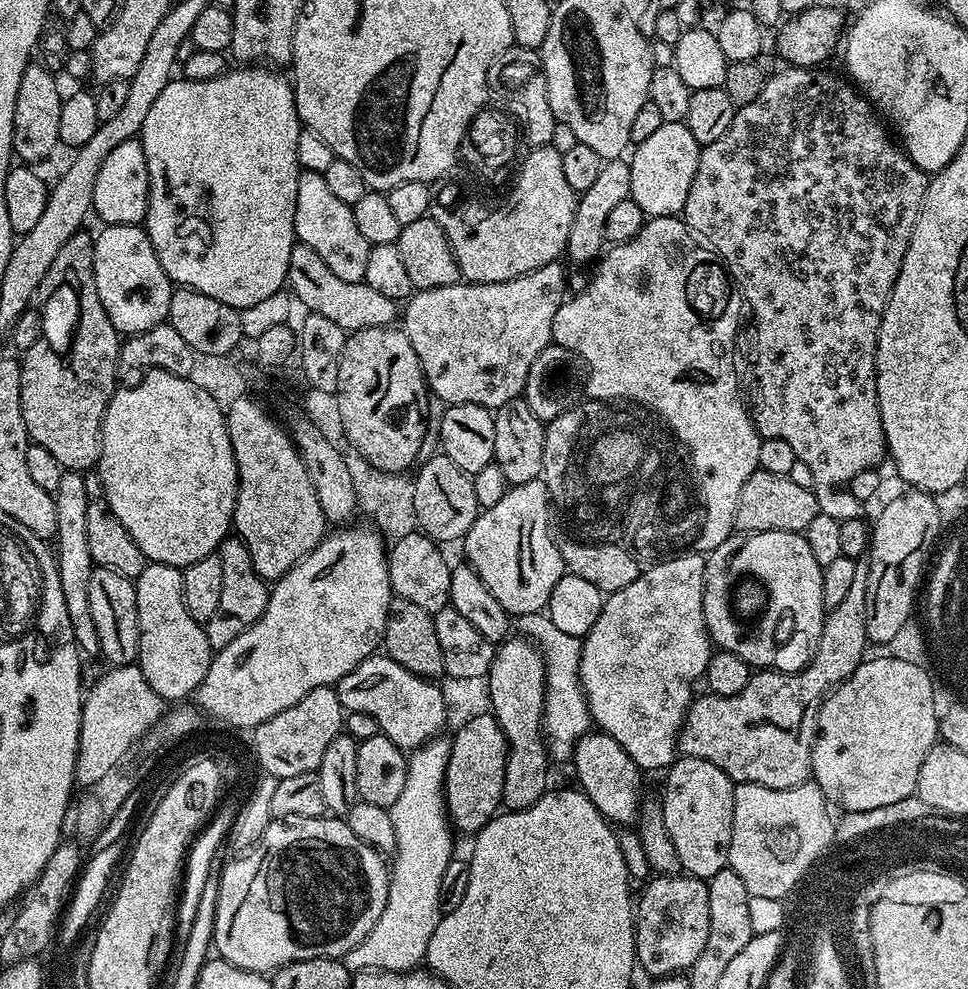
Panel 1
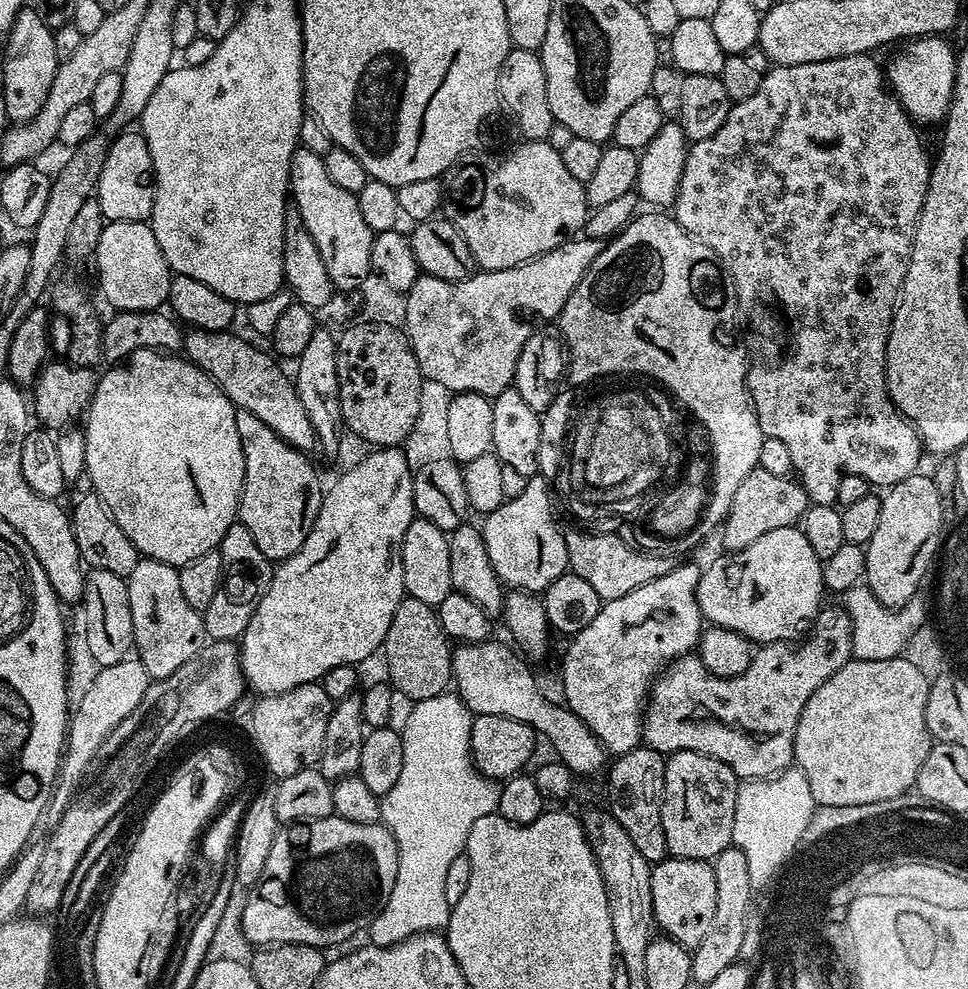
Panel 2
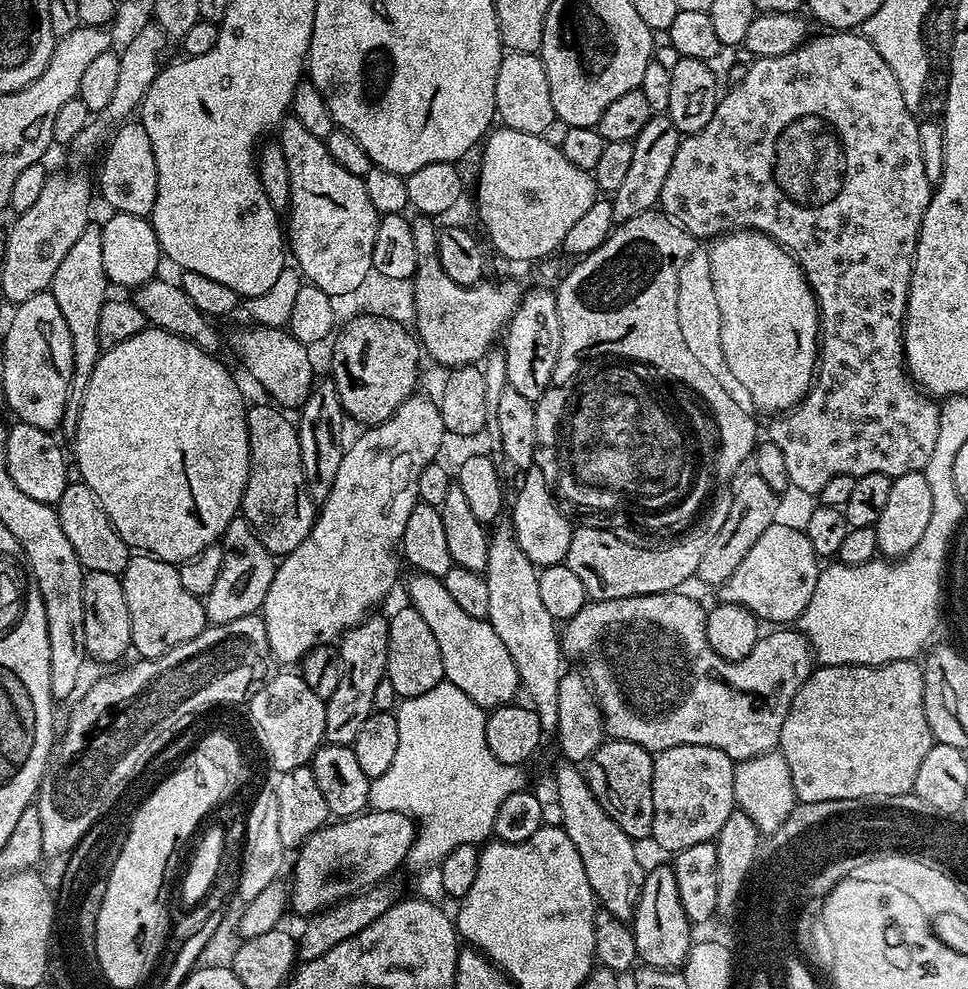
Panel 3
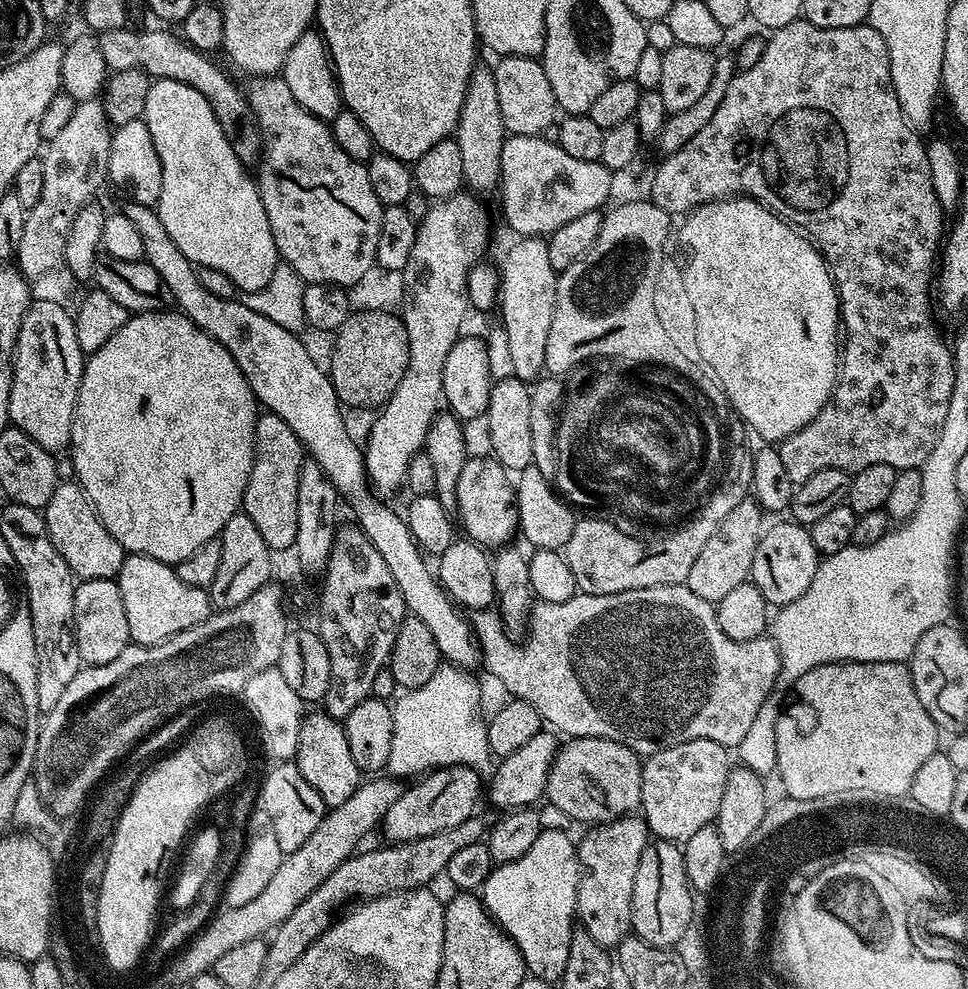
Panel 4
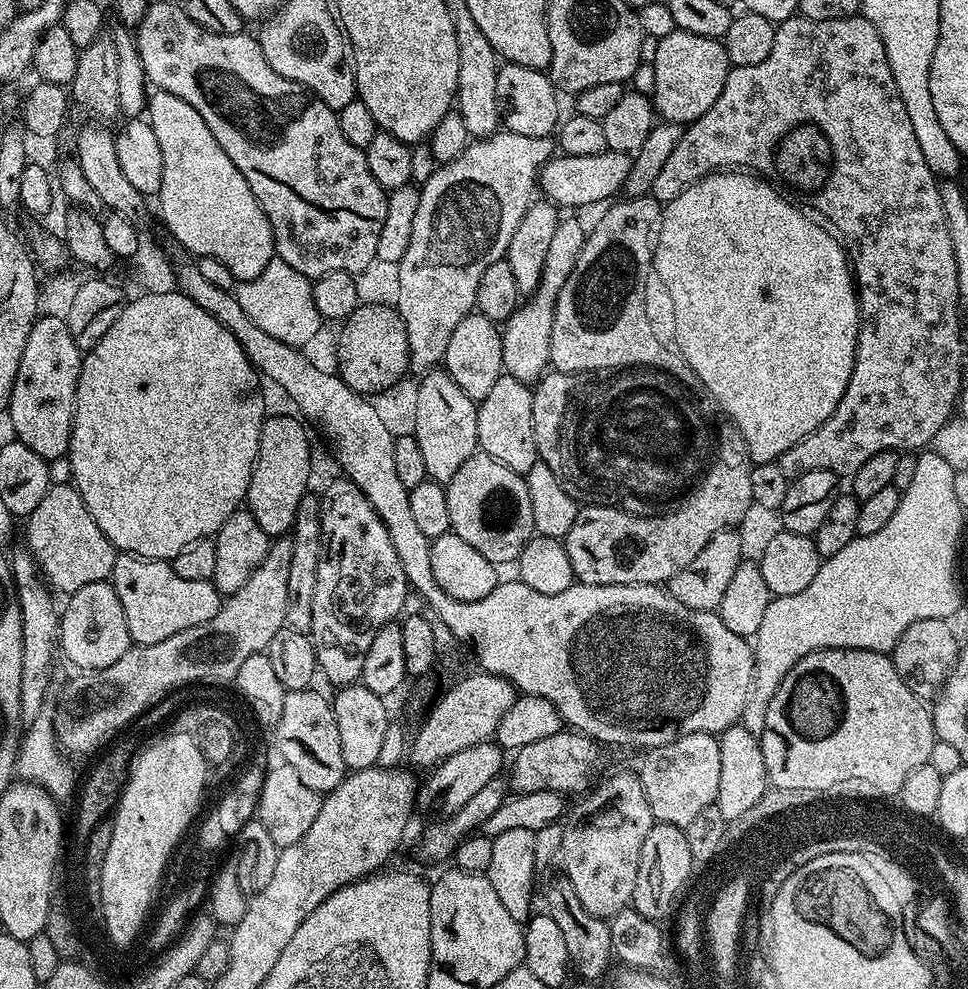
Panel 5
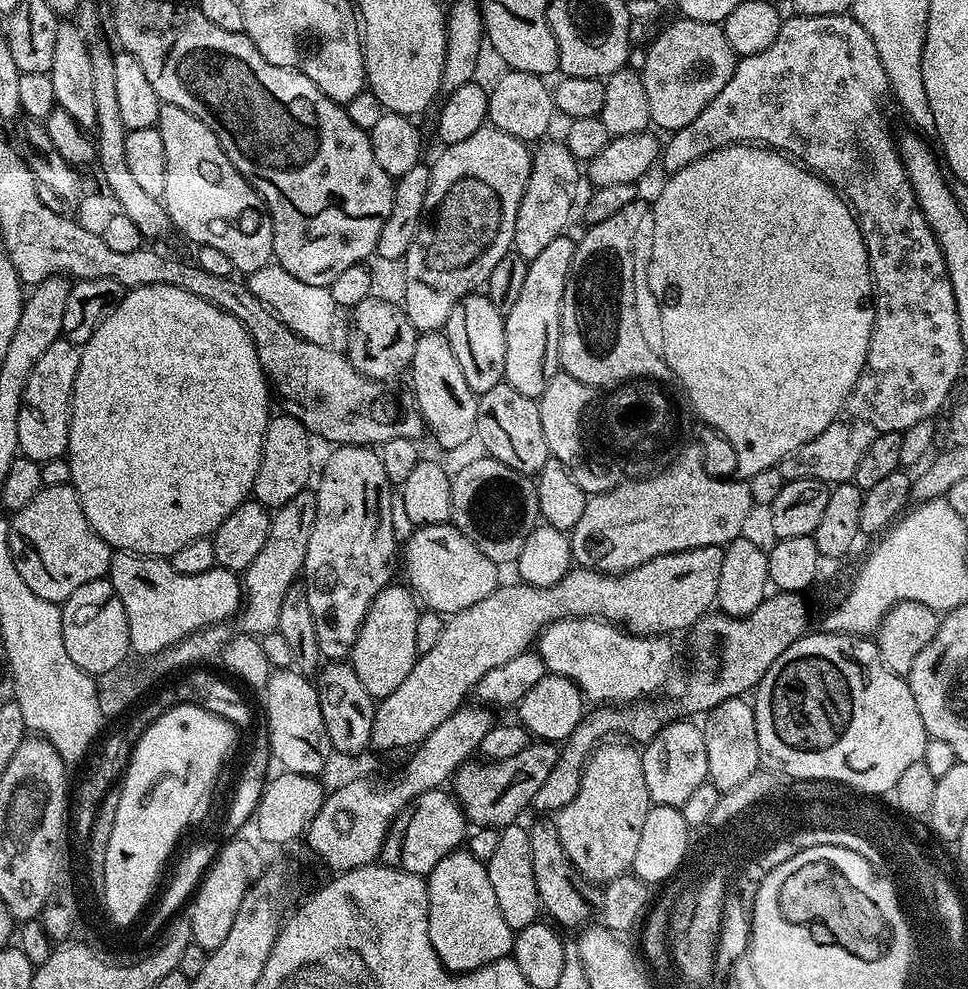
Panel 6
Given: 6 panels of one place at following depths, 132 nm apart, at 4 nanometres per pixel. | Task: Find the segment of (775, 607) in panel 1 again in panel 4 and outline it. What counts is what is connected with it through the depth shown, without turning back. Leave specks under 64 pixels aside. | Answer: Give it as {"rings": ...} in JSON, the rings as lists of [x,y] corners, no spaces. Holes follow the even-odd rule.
{"rings":[[[787,523],[776,524],[772,529],[769,527],[761,535],[752,563],[751,583],[756,584],[758,590],[762,590],[762,594],[772,606],[783,606],[802,598],[822,559],[812,541],[811,531],[805,525]]]}

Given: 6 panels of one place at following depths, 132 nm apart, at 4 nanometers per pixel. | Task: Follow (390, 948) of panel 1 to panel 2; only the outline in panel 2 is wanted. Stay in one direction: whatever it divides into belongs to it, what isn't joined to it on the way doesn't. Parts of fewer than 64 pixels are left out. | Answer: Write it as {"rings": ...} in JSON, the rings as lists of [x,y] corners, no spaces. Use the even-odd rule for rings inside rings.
{"rings":[[[447,692],[417,701],[400,733],[403,738],[402,769],[392,790],[380,800],[380,820],[394,834],[398,850],[398,874],[394,890],[366,929],[378,948],[402,942],[419,932],[444,930],[450,907],[445,897],[445,879],[450,862],[465,855],[470,826],[478,818],[497,811],[500,789],[497,781],[481,775],[472,763],[470,730],[473,713],[459,695]]]}

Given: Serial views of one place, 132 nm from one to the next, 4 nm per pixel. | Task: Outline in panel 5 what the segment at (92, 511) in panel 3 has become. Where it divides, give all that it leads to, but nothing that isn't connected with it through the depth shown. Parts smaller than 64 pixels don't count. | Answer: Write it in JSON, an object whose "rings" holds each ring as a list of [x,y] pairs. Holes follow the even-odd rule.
{"rings":[[[71,483],[51,485],[38,506],[26,517],[26,523],[23,543],[53,593],[71,594],[90,582],[111,577],[118,549],[108,541],[106,534],[102,534],[102,530],[98,530],[98,522],[90,518],[86,502],[82,502]]]}

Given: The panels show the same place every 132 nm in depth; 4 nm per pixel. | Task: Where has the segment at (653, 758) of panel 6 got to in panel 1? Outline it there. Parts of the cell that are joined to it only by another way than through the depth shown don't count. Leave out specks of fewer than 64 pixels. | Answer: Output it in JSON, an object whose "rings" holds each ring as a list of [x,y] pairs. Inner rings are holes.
{"rings":[[[681,755],[672,761],[666,775],[668,777],[664,780],[664,796],[662,795],[666,834],[670,834],[670,839],[674,841],[674,850],[678,850],[681,869],[687,875],[697,876],[699,880],[707,882],[714,878],[714,874],[718,874],[718,870],[728,867],[728,851],[734,826],[736,784],[725,772],[718,770],[714,762],[706,762],[697,756]]]}

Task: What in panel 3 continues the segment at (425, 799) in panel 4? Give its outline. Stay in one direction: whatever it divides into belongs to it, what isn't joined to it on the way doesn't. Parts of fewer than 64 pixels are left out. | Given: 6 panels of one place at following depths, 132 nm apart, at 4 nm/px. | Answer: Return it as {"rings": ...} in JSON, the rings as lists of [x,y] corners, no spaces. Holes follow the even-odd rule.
{"rings":[[[365,810],[358,816],[325,824],[295,853],[296,865],[292,868],[290,883],[291,911],[303,918],[311,918],[325,908],[332,908],[350,896],[367,892],[387,881],[388,875],[407,861],[417,831],[411,816],[394,810]]]}

